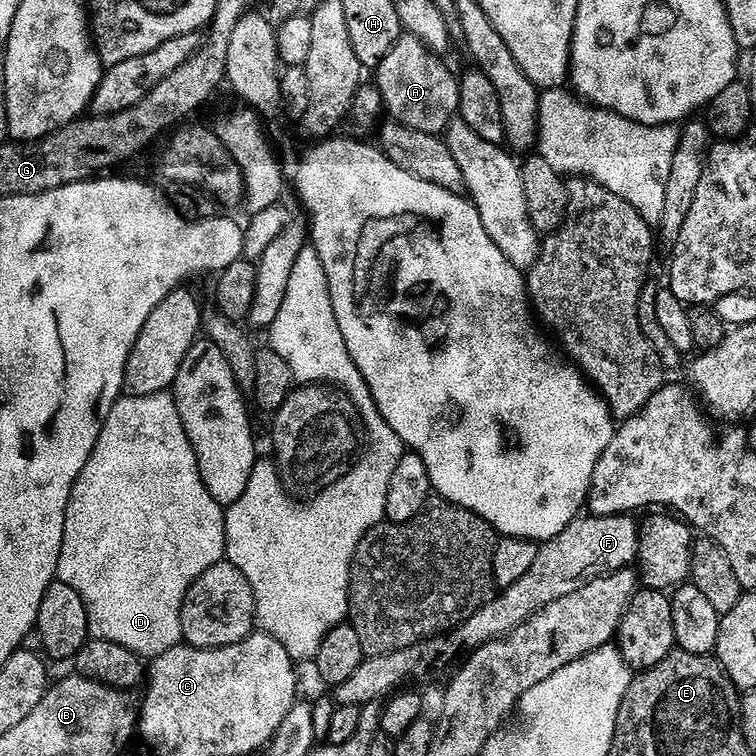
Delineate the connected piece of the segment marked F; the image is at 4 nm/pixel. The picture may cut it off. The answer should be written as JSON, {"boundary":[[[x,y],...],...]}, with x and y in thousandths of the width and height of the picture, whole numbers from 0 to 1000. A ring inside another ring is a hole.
{"boundary":[[[769,681],[757,689],[743,706],[730,714],[714,720],[714,731],[708,741],[701,759],[680,775],[665,779],[652,787],[646,798],[614,825],[575,847],[560,847],[557,852],[542,854],[537,860],[526,860],[521,865],[488,868],[458,897],[458,902],[443,906],[446,933],[462,931],[476,937],[483,931],[496,931],[517,922],[525,913],[533,911],[538,899],[552,894],[561,899],[570,889],[582,889],[602,868],[612,869],[623,865],[649,847],[665,847],[668,841],[690,828],[700,817],[708,815],[728,796],[738,796],[738,791],[749,791],[749,786],[759,786],[770,774],[779,772],[790,762],[806,762],[808,757],[821,757],[824,751],[840,747],[847,733],[849,698],[840,693],[835,681],[784,683]],[[508,921],[508,922],[507,922]]]}

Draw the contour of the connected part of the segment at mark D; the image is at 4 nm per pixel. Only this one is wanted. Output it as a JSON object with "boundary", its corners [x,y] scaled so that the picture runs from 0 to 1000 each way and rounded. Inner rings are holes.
{"boundary":[[[226,517],[198,521],[197,524],[165,522],[155,529],[146,542],[140,558],[135,563],[135,574],[108,622],[103,627],[103,638],[98,638],[98,648],[93,653],[93,664],[87,669],[87,696],[82,712],[82,733],[77,738],[74,767],[93,775],[93,780],[103,780],[116,813],[116,839],[120,845],[156,849],[156,854],[167,854],[167,860],[177,860],[177,865],[192,870],[205,870],[220,865],[220,860],[233,856],[242,848],[241,817],[242,796],[254,772],[278,749],[292,745],[296,734],[296,679],[283,659],[278,659],[278,648],[267,638],[267,627],[262,622],[262,606],[257,601],[257,590],[251,590],[251,579],[241,563],[241,553],[235,548],[231,522]]]}

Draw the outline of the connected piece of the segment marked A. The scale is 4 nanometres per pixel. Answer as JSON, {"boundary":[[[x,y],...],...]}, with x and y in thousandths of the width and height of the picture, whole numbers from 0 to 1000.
{"boundary":[[[530,45],[516,71],[505,77],[495,93],[495,114],[508,131],[507,147],[515,148],[520,160],[558,177],[591,176],[593,165],[604,157],[608,147],[608,107],[604,97],[598,97],[582,79],[586,78],[552,48],[538,45]]]}

